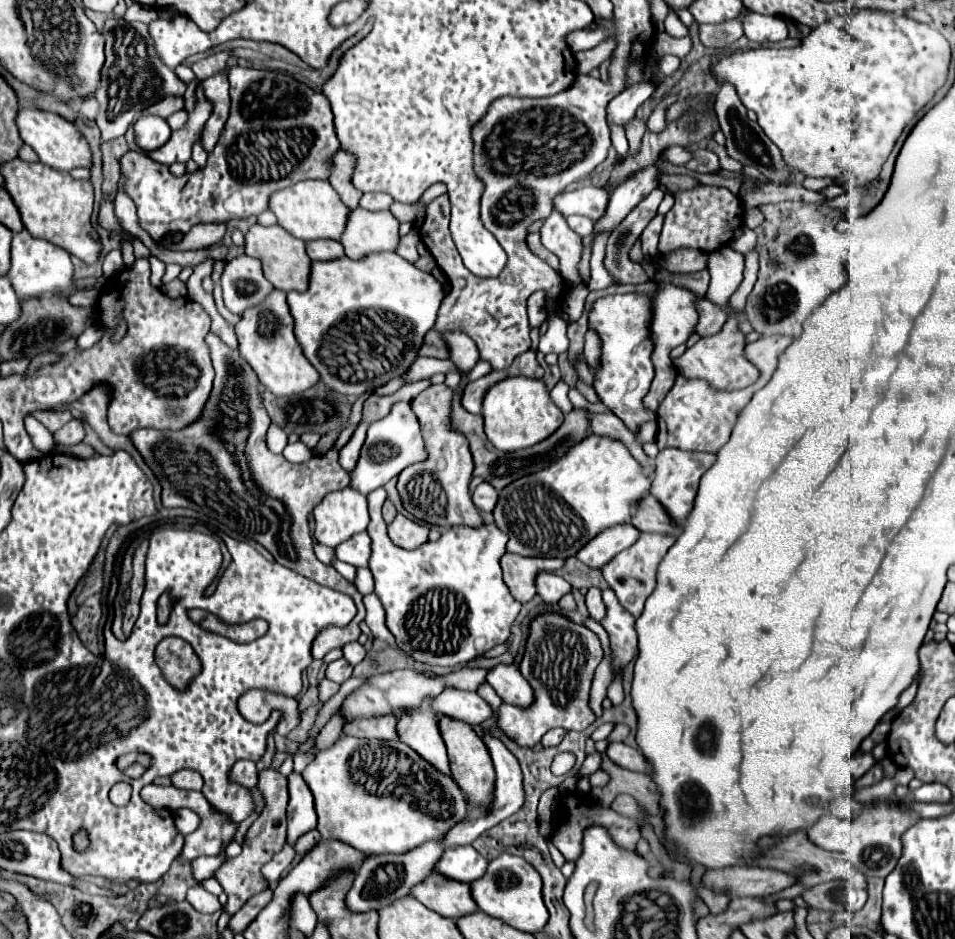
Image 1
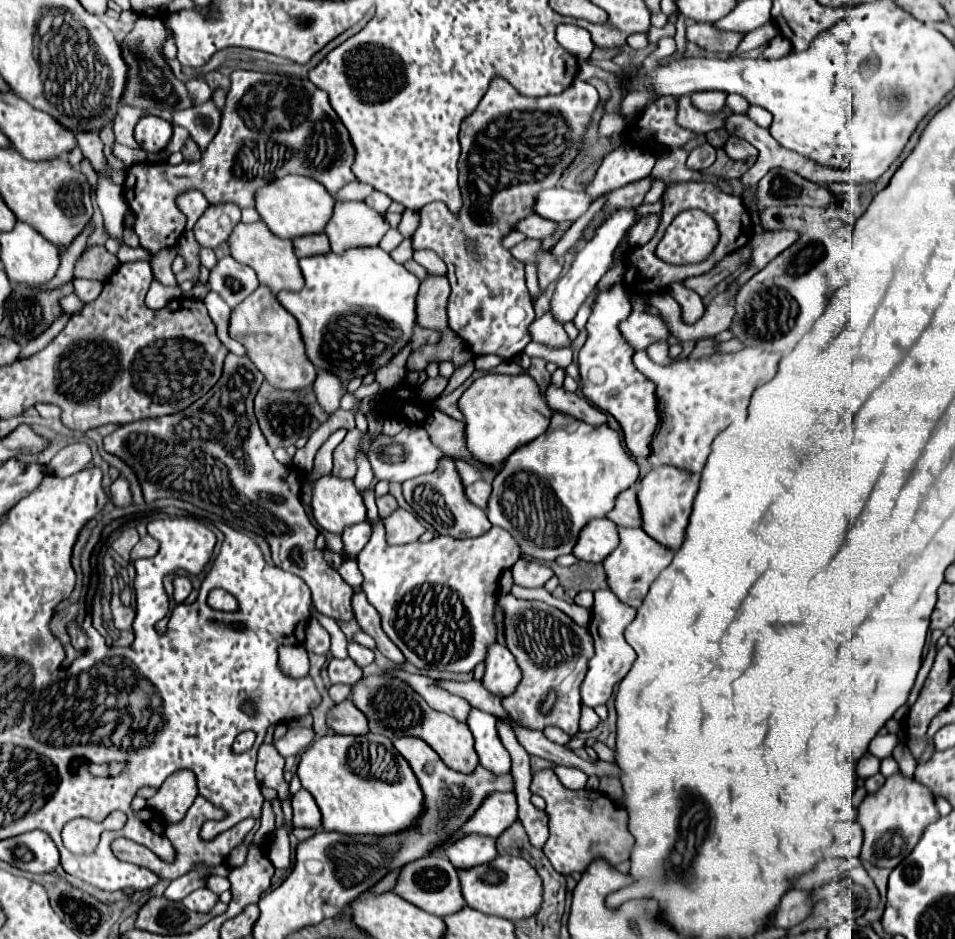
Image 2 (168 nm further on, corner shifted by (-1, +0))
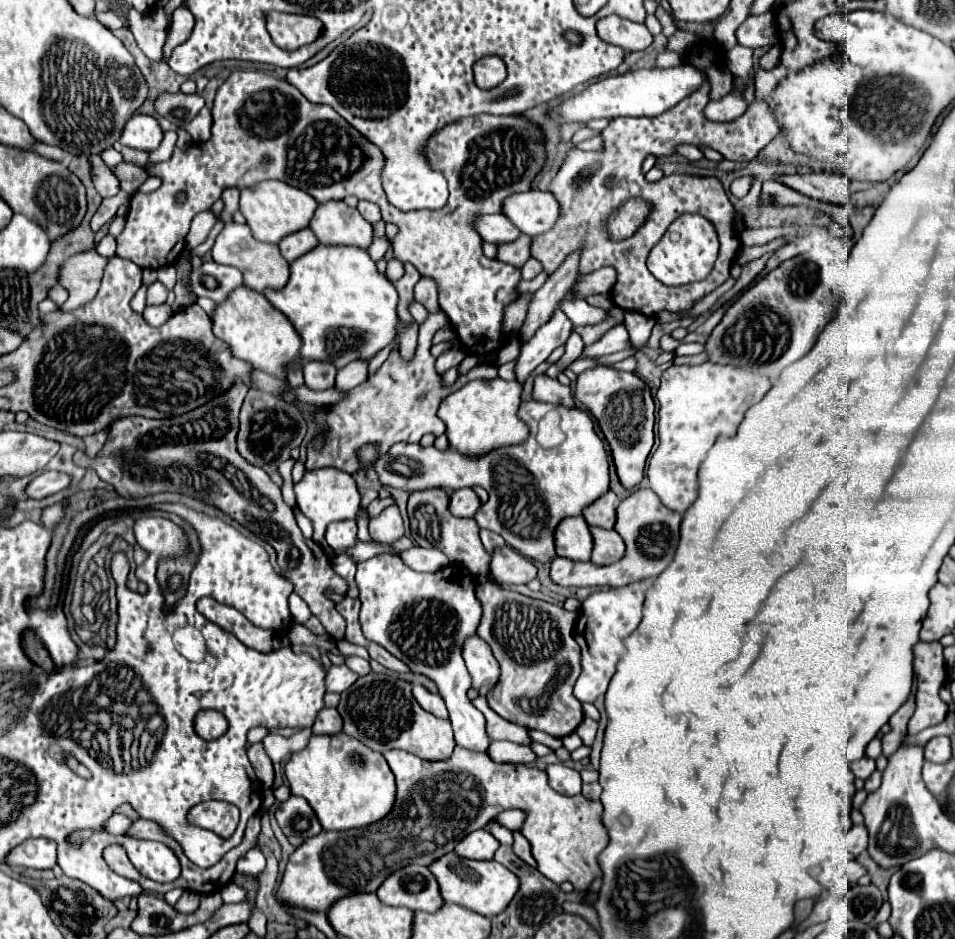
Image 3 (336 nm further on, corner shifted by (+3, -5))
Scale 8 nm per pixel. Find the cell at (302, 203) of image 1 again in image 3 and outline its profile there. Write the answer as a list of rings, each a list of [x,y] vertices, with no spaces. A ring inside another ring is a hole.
[[[278,180],[260,182],[258,186],[240,190],[240,212],[250,224],[254,238],[258,238],[260,242],[278,244],[284,236],[290,236],[298,230],[308,228],[310,218],[314,216],[316,208],[318,208],[318,202],[310,194]]]

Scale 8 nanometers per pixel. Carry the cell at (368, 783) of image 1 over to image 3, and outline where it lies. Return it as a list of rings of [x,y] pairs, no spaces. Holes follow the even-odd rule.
[[[344,732],[332,736],[312,736],[304,750],[292,754],[284,772],[290,792],[308,800],[324,830],[352,830],[352,828],[370,826],[382,820],[396,802],[396,778],[384,756],[368,748],[360,740],[346,736]]]

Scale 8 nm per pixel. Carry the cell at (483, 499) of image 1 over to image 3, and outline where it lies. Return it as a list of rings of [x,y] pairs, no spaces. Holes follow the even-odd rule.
[[[458,488],[450,492],[450,510],[454,512],[454,516],[468,518],[474,516],[478,508],[480,508],[480,498],[472,488]]]

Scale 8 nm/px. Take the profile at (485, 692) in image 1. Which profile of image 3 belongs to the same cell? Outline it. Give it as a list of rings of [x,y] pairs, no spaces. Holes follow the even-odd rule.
[[[514,830],[514,852],[530,866],[536,866],[536,860],[532,856],[532,846],[530,842],[526,840],[526,836],[520,832],[520,830]]]

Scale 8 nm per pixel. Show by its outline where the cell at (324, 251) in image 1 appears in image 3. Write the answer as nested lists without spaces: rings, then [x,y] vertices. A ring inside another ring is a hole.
[[[310,228],[306,230],[300,230],[300,232],[294,232],[290,236],[286,236],[280,244],[280,252],[282,256],[288,260],[288,262],[294,262],[296,258],[300,258],[302,254],[314,250],[318,246],[318,240],[314,236],[314,232]]]

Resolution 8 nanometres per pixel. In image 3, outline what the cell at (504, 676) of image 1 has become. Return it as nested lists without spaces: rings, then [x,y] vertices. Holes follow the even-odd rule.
[[[480,636],[468,638],[464,646],[464,660],[472,676],[472,686],[480,696],[486,696],[500,678],[500,664],[494,658],[490,646]]]

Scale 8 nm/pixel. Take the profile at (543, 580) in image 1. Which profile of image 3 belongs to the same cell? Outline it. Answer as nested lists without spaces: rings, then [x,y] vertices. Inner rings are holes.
[[[504,546],[492,554],[490,570],[494,578],[506,586],[512,584],[528,584],[538,576],[538,568],[528,558],[520,556],[514,548]]]

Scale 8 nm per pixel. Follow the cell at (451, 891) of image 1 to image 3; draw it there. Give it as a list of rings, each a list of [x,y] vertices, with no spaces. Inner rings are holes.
[[[410,864],[382,882],[376,896],[390,906],[404,906],[410,910],[436,912],[444,906],[436,876],[428,866]]]

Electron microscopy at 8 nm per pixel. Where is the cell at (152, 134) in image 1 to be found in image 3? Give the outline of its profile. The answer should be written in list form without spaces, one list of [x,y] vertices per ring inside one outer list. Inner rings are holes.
[[[134,114],[124,130],[122,130],[122,138],[120,144],[134,148],[134,150],[144,150],[144,152],[152,152],[160,146],[162,142],[162,128],[160,124],[146,114]]]

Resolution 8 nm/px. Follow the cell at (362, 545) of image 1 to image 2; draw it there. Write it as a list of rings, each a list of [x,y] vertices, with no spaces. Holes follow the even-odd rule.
[[[362,521],[362,523],[358,523],[358,525],[346,527],[344,533],[342,533],[344,555],[346,555],[348,559],[354,559],[354,557],[364,549],[364,545],[368,543],[370,533],[372,533],[372,527],[370,527],[368,521]]]

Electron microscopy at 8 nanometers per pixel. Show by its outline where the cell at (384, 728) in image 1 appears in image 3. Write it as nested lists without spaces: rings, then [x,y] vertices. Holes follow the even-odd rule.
[[[324,708],[320,710],[314,726],[312,726],[312,732],[314,734],[338,734],[342,732],[342,716],[338,714],[336,708]]]

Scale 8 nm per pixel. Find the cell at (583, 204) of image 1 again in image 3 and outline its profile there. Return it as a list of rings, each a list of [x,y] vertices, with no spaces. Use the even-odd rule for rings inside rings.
[[[530,190],[506,198],[502,212],[522,230],[522,234],[538,236],[554,228],[560,218],[560,204],[550,192]]]

